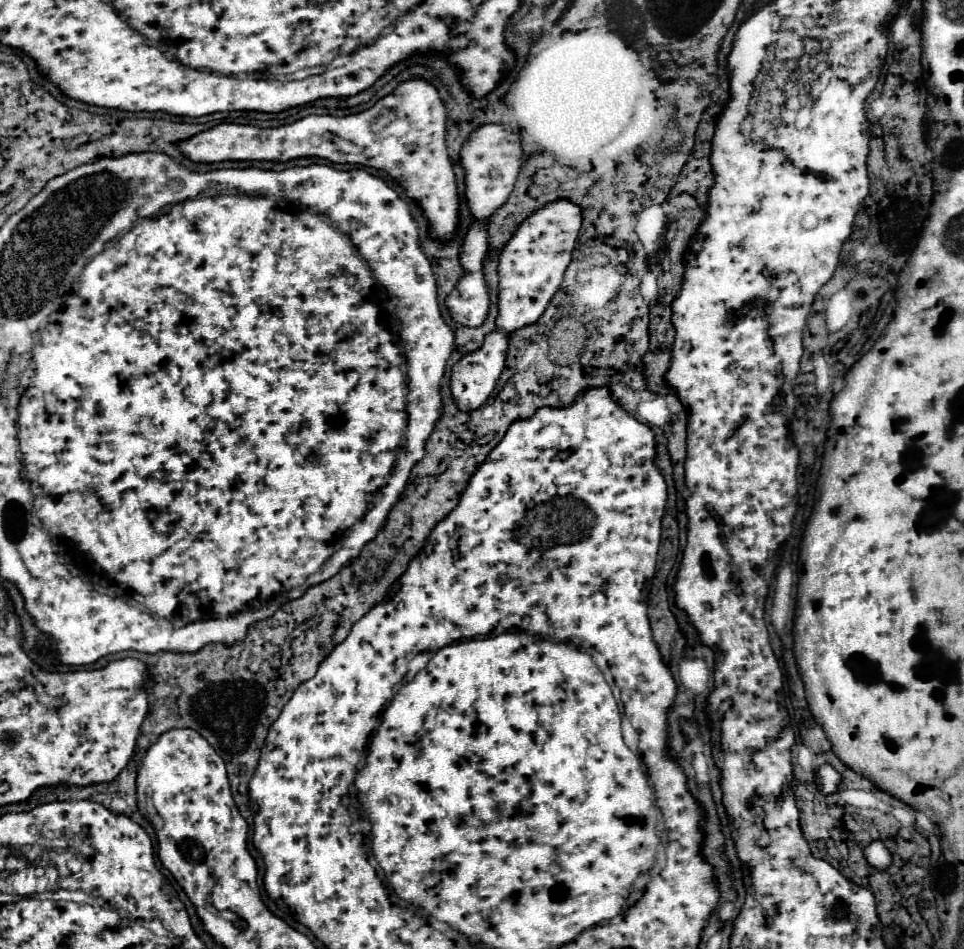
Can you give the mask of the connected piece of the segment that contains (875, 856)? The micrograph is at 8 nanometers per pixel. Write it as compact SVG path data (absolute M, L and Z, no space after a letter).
M873 841L871 845L867 845L863 849L863 857L865 861L877 869L877 871L885 871L891 865L891 853L889 849L883 845L883 841Z

